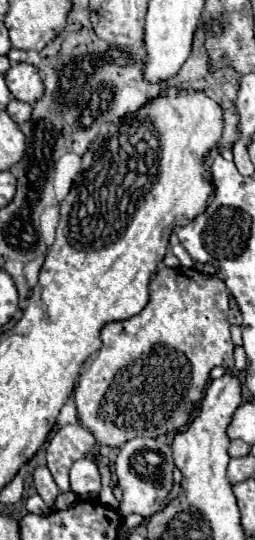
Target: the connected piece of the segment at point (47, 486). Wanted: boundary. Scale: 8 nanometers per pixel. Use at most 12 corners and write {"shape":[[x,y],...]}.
{"shape":[[46,465],[34,469],[34,485],[46,505],[60,491]]}

